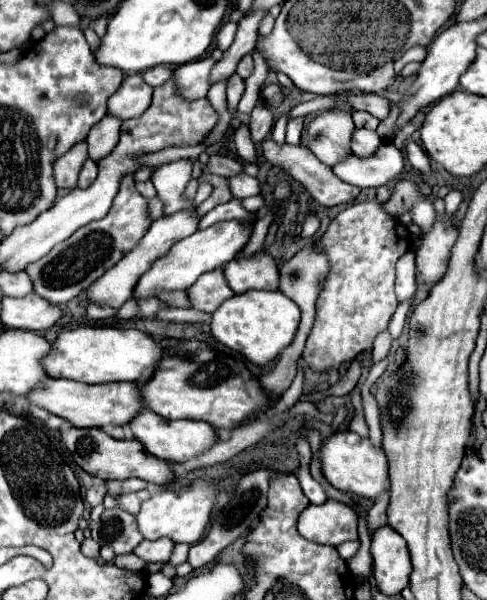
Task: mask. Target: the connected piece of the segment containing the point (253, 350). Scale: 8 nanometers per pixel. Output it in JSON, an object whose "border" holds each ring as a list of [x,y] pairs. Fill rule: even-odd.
{"border":[[[249,290],[225,300],[211,316],[211,334],[227,348],[243,354],[255,364],[267,364],[277,358],[293,340],[299,324],[299,306],[279,290]]]}

